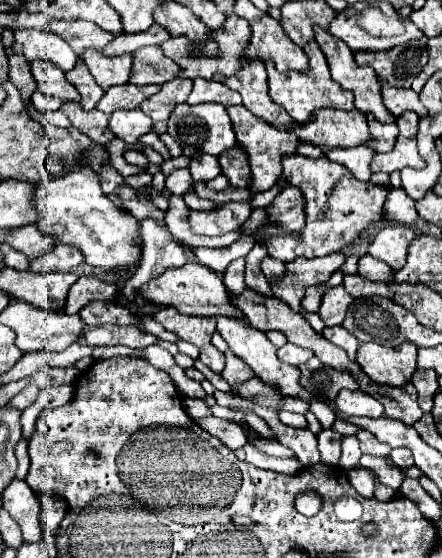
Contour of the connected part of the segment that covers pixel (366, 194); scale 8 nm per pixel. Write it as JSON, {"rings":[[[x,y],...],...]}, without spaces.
{"rings":[[[298,153],[284,157],[280,179],[284,179],[286,185],[294,185],[300,189],[306,213],[306,225],[300,235],[276,237],[276,241],[270,241],[268,253],[274,259],[280,259],[282,263],[294,261],[298,257],[312,259],[340,251],[344,245],[352,243],[362,229],[379,220],[384,213],[388,189],[385,186],[356,181],[356,177],[352,177],[352,173],[344,169],[344,165],[334,163],[328,157],[308,159]]]}

